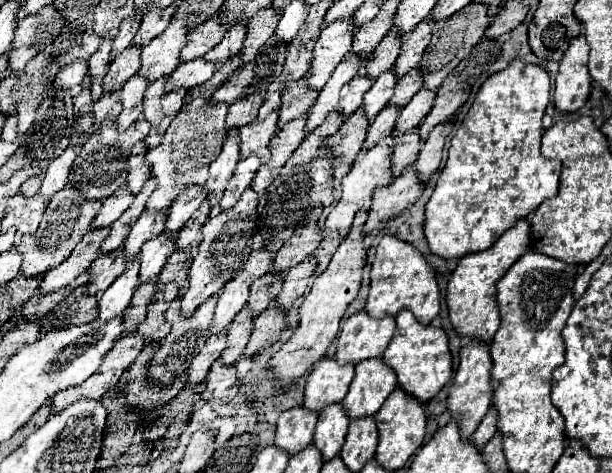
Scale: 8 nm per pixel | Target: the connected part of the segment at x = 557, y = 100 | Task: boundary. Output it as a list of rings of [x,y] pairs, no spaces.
[[[574,38],[572,46],[564,54],[558,76],[556,76],[556,92],[554,92],[554,106],[560,112],[578,112],[584,102],[588,100],[592,78],[588,74],[588,44],[586,40]]]

